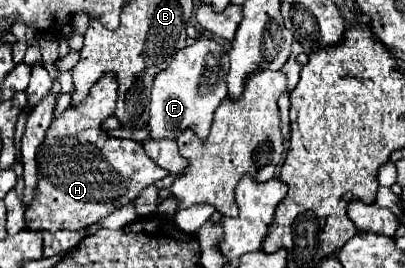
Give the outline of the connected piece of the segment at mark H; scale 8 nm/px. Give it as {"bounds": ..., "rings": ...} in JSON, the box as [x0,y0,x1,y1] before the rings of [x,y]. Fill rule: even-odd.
{"bounds":[25,75,167,231],"rings":[[[105,75],[97,85],[93,85],[89,97],[77,105],[69,107],[59,119],[53,119],[49,133],[37,153],[37,165],[39,165],[39,195],[31,203],[31,207],[25,211],[25,223],[29,231],[79,231],[87,229],[89,225],[97,223],[105,215],[113,213],[115,209],[131,203],[145,187],[153,185],[155,181],[167,177],[165,169],[159,169],[159,165],[153,165],[149,157],[145,157],[143,145],[129,141],[129,139],[113,139],[107,137],[107,133],[101,129],[101,123],[113,115],[117,99],[117,81],[109,75]]]}

